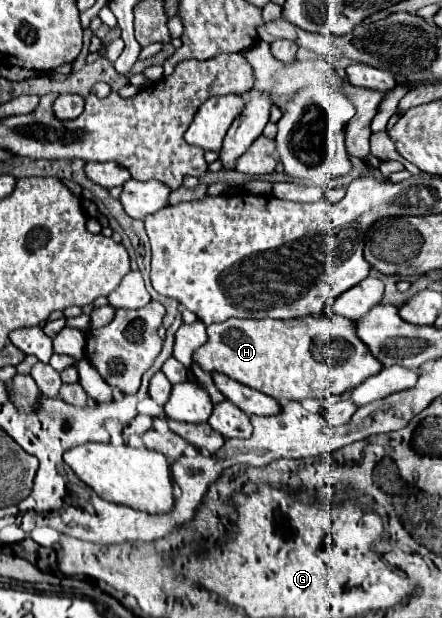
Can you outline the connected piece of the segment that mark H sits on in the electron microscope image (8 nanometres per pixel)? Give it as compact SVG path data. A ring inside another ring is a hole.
M302 317L302 319L228 319L224 323L212 323L206 327L208 341L198 347L192 353L192 361L202 367L206 373L224 373L226 377L252 387L256 391L262 391L276 401L288 399L288 401L300 401L306 397L312 399L324 399L328 395L340 395L346 389L358 387L364 379L380 373L382 365L368 347L356 337L354 323L344 317ZM312 353L320 353L320 359L316 359Z

